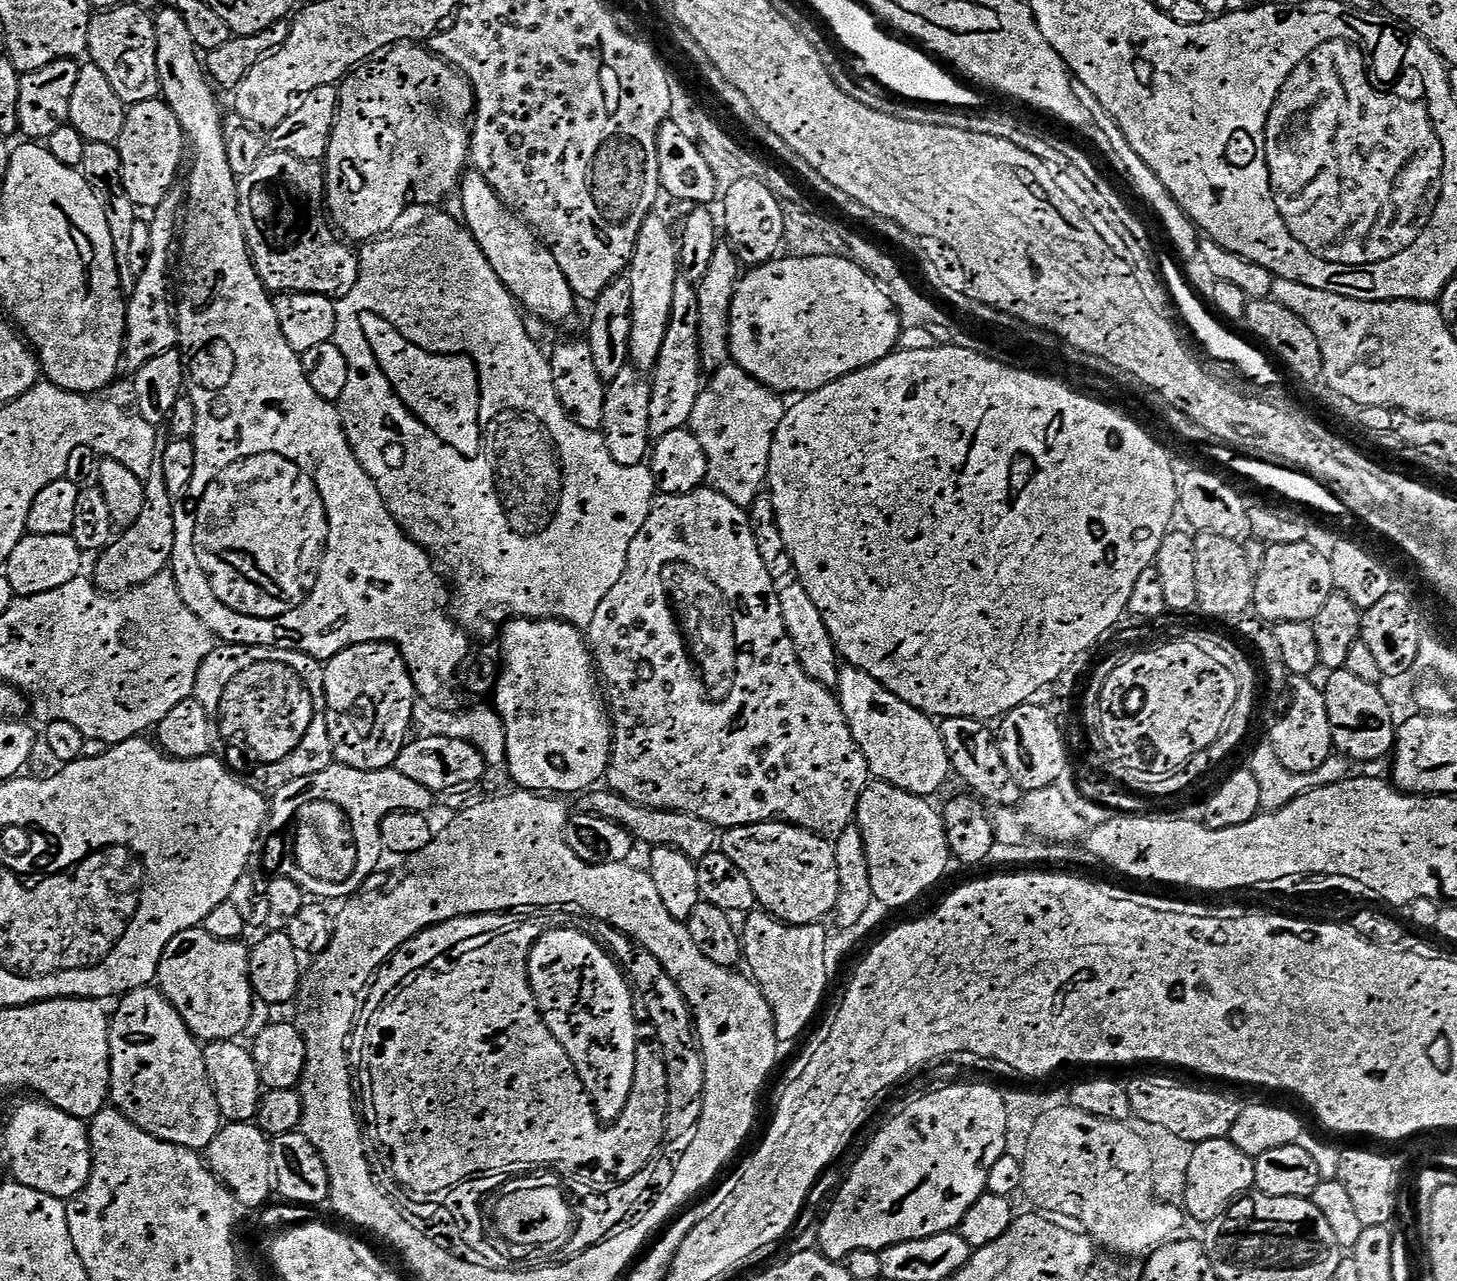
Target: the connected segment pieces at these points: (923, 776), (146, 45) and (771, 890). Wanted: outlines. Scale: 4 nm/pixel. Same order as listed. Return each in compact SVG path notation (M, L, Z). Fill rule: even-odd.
M841 671L839 688L838 699L854 742L862 750L868 771L876 780L885 780L896 788L925 798L935 797L935 792L949 783L947 744L933 717L902 702L902 698L865 672ZM936 764L940 764L940 776L936 776Z
M125 2L114 10L96 12L88 27L87 55L91 63L106 74L114 94L126 106L155 100L161 95L158 78L158 42L156 22L149 9L140 8L134 2Z
M783 822L747 824L727 829L719 837L718 848L726 854L726 858L730 858L730 862L734 862L734 866L738 866L738 870L742 870L742 874L746 874L750 890L754 890L756 895L757 905L784 924L819 924L835 913L840 893L838 862L835 847L825 837Z

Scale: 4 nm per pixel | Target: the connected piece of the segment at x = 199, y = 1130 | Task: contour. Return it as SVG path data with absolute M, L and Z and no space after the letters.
M152 986L136 988L133 992L127 993L119 1001L120 1005L113 1011L110 1016L110 1027L108 1029L108 1058L110 1061L110 1100L116 1111L120 1112L131 1124L136 1124L144 1132L149 1132L154 1138L165 1140L171 1144L177 1144L183 1148L193 1150L206 1150L210 1142L219 1134L222 1127L222 1117L220 1107L216 1101L216 1095L212 1089L212 1084L208 1080L208 1071L204 1061L204 1048L201 1041L197 1040L188 1028L184 1025L184 1019L172 1009L172 1004L166 999L163 992Z

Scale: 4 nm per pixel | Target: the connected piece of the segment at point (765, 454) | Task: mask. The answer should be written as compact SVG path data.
M728 362L715 373L712 388L705 387L694 402L690 431L698 438L708 463L707 487L748 510L766 488L770 446L782 422L786 404L772 389L754 383Z

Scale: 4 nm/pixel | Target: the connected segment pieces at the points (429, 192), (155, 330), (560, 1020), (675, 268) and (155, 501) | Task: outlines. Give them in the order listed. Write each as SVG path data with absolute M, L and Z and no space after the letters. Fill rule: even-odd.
M397 46L385 51L379 58L373 59L371 62L365 63L363 66L349 72L339 85L338 91L340 93L340 112L336 115L336 125L328 143L328 155L326 157L326 208L331 213L331 223L337 229L340 227L345 232L343 235L349 241L371 242L385 234L391 233L399 225L396 223L399 222L400 215L404 212L404 207L411 202L412 196L420 204L436 206L439 205L436 204L439 200L446 199L451 192L453 195L459 189L460 181L466 171L466 165L470 160L470 132L466 127L466 121L473 115L474 97L471 85L455 68L444 63L440 57L432 55L427 47Z
M164 199L151 213L152 225L148 228L148 261L132 288L132 296L126 300L126 335L123 359L127 361L129 373L136 373L141 364L158 358L158 354L173 351L178 344L178 328L174 323L174 304L168 301L168 259L174 256L174 245L178 240L178 224L172 221L168 211L171 199Z
M564 926L557 927L554 934L549 934L548 937L543 938L543 948L533 949L528 959L529 973L534 974L531 977L532 993L536 999L536 1005L540 1007L540 1015L544 1017L546 1026L554 1034L554 1038L558 1038L558 1042L566 1050L566 1054L570 1054L570 1058L573 1060L573 1066L576 1067L577 1074L584 1082L584 1088L588 1091L588 1096L592 1099L592 1105L596 1107L596 1113L600 1115L601 1121L614 1122L624 1112L624 1107L627 1104L627 1098L630 1096L631 1083L634 1082L635 1074L635 1060L638 1047L638 1039L636 1040L636 1012L632 1009L632 992L628 989L628 984L624 981L624 976L621 969L618 967L617 961L612 958L611 955L604 948L600 946L593 947L594 940L591 935L586 931L575 932L572 928L564 928ZM588 947L593 947L592 952L592 969L589 972L575 972L572 969L572 964L568 960L580 960L588 952Z
M659 214L648 216L646 222L642 222L642 230L638 230L638 242L626 269L632 299L628 354L631 363L641 373L651 373L658 362L659 350L662 349L662 340L666 337L667 324L671 318L675 280L681 274L681 251L677 237L672 237L671 226Z
M148 476L144 481L146 502L142 502L142 515L134 526L123 529L110 545L99 553L94 583L101 592L119 594L145 584L169 567L174 550L174 497L167 489L166 480Z

